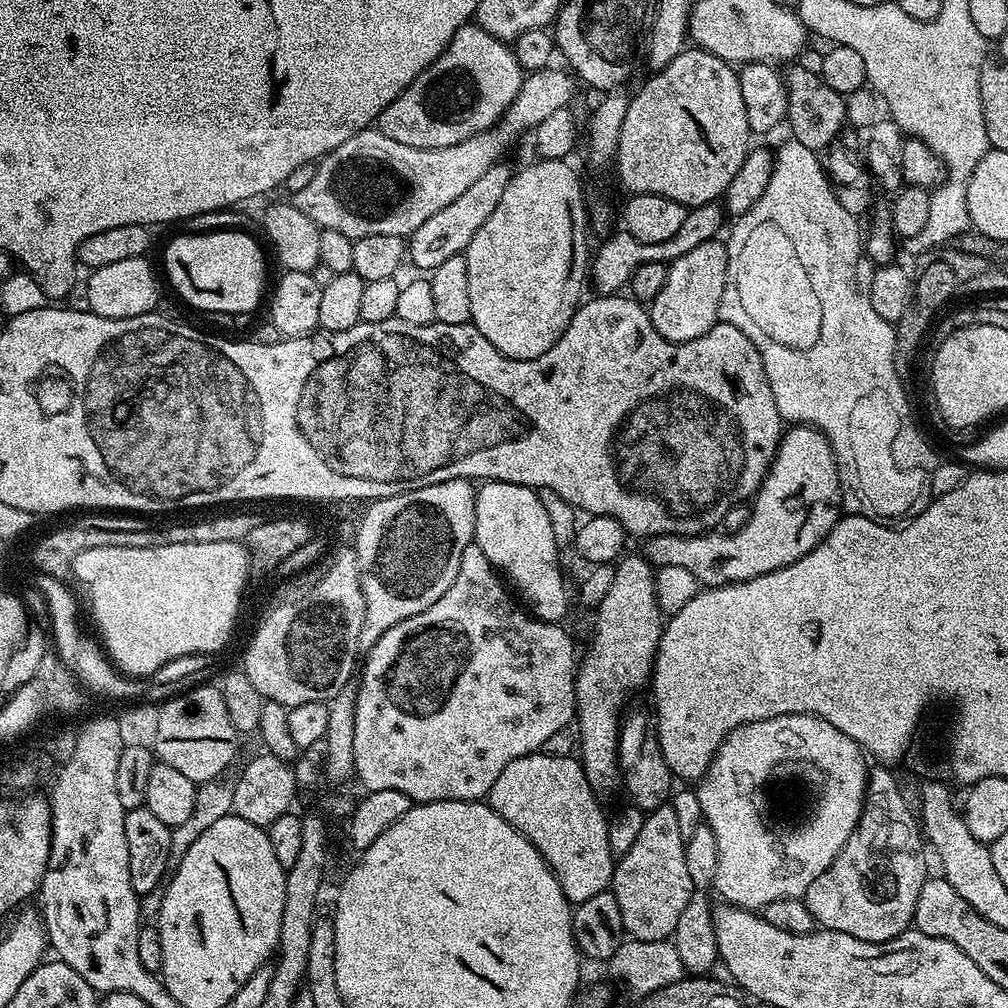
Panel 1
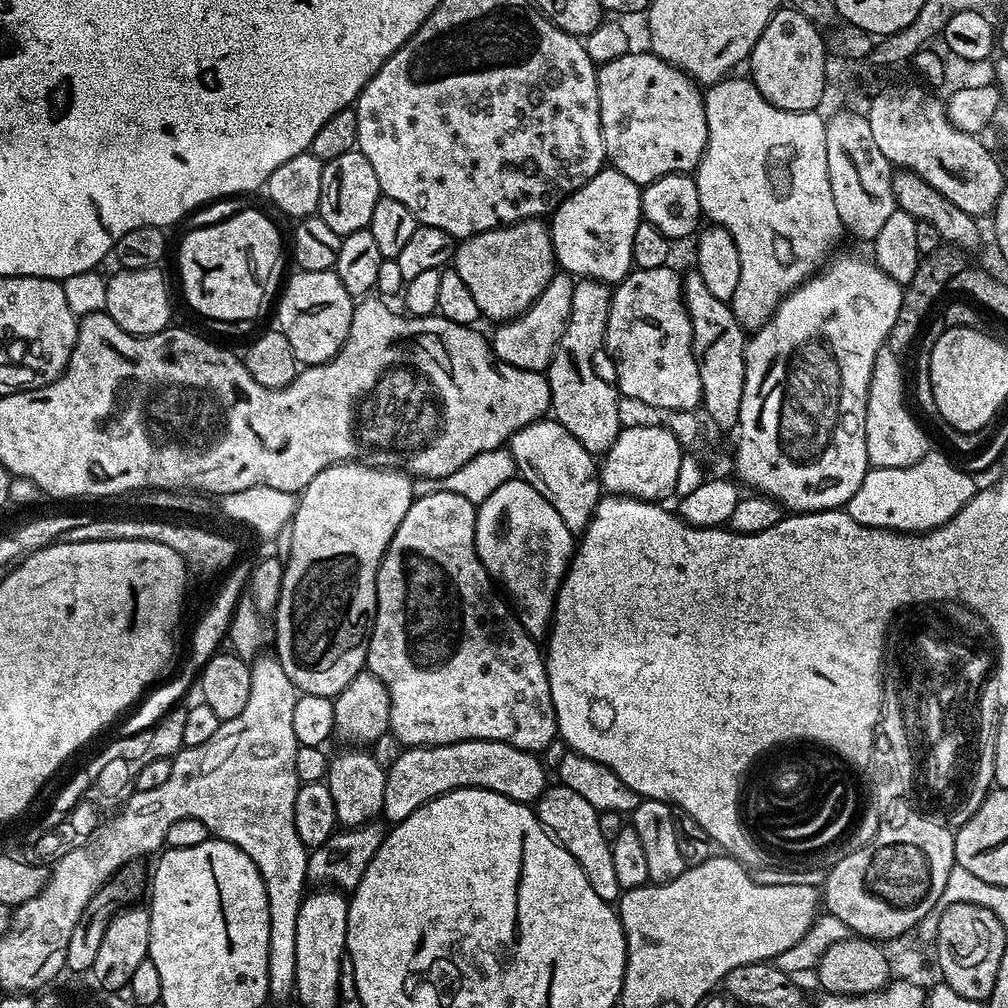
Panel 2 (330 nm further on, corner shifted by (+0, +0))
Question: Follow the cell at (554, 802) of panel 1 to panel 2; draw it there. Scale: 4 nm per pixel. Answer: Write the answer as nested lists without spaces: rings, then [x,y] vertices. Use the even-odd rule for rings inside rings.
[[[556,782],[544,789],[540,799],[535,801],[534,811],[541,826],[547,828],[555,836],[556,841],[564,847],[582,866],[582,874],[586,874],[586,882],[594,886],[594,894],[609,902],[620,899],[621,889],[614,870],[614,854],[611,843],[602,834],[600,812],[590,802],[582,798],[575,790],[570,790],[562,783]]]

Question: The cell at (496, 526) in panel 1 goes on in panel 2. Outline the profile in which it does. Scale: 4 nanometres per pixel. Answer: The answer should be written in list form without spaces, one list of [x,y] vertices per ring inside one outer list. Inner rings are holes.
[[[525,480],[502,482],[476,509],[474,542],[482,566],[506,593],[522,626],[534,638],[547,637],[556,595],[574,551],[574,533],[562,522],[562,514]]]

